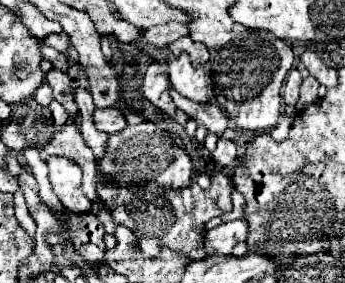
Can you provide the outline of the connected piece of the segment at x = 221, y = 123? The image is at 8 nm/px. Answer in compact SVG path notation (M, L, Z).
M169 88L169 94L171 94L171 100L175 102L175 106L179 106L179 110L183 110L187 116L191 116L197 124L203 124L209 132L221 136L223 130L229 126L225 114L215 104L191 102L189 98L183 98L175 88Z

